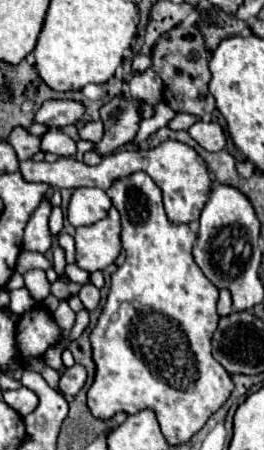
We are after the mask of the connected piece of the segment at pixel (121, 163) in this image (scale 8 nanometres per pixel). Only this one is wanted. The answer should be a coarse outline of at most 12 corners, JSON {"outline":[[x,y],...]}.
{"outline":[[187,144],[117,150],[97,166],[75,158],[21,162],[29,182],[109,186],[147,172],[171,224],[193,226],[211,172]]}

